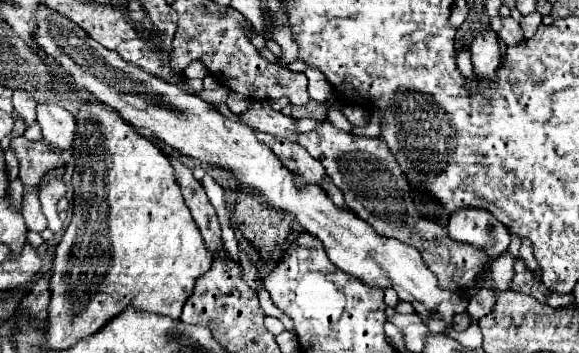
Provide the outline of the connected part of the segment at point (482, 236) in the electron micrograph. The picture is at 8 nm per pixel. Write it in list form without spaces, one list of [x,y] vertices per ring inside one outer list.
[[[459,210],[449,218],[447,232],[455,242],[471,244],[483,250],[489,264],[507,252],[511,244],[509,230],[485,210]]]

